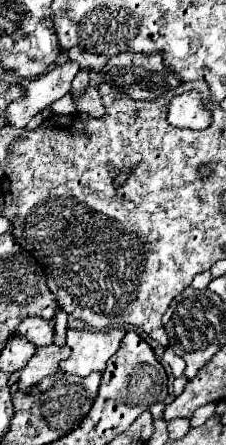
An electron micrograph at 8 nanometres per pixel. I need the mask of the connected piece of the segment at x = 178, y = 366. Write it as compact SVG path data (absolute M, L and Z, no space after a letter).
M167 348L167 350L165 350L163 360L169 364L169 368L171 368L171 372L173 372L173 376L175 376L175 378L183 376L183 370L185 370L185 360L183 360L183 358L179 358L177 354L173 354L173 352L171 352L171 348Z

